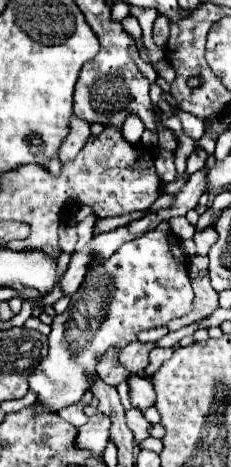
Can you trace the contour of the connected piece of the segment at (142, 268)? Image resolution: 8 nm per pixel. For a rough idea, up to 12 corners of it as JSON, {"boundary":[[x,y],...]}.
{"boundary":[[166,220],[92,258],[48,356],[36,414],[80,402],[98,358],[192,312]]}

